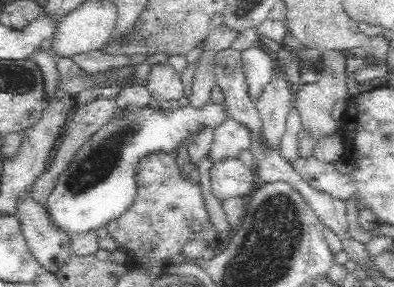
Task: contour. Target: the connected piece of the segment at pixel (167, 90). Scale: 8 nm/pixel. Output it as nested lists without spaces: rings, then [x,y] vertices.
[[[167,61],[153,65],[144,84],[153,97],[161,98],[166,104],[185,99],[180,74]]]

